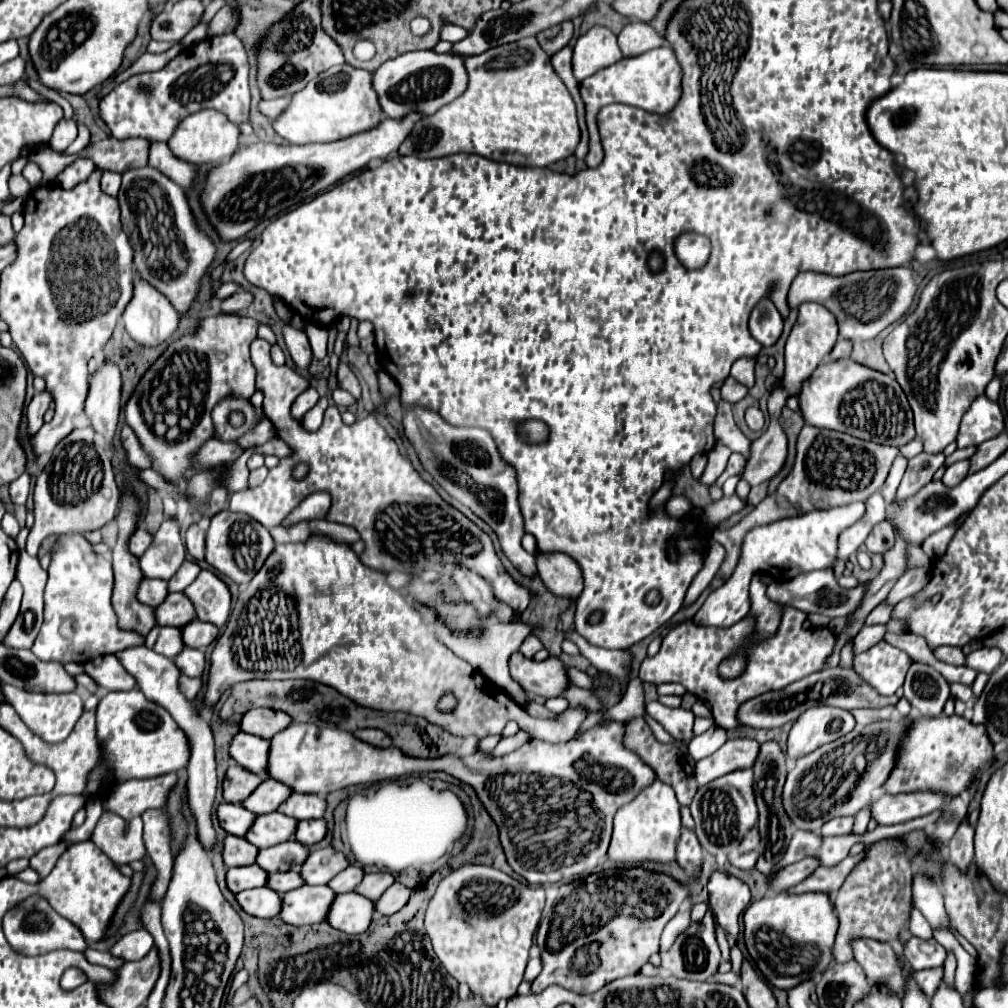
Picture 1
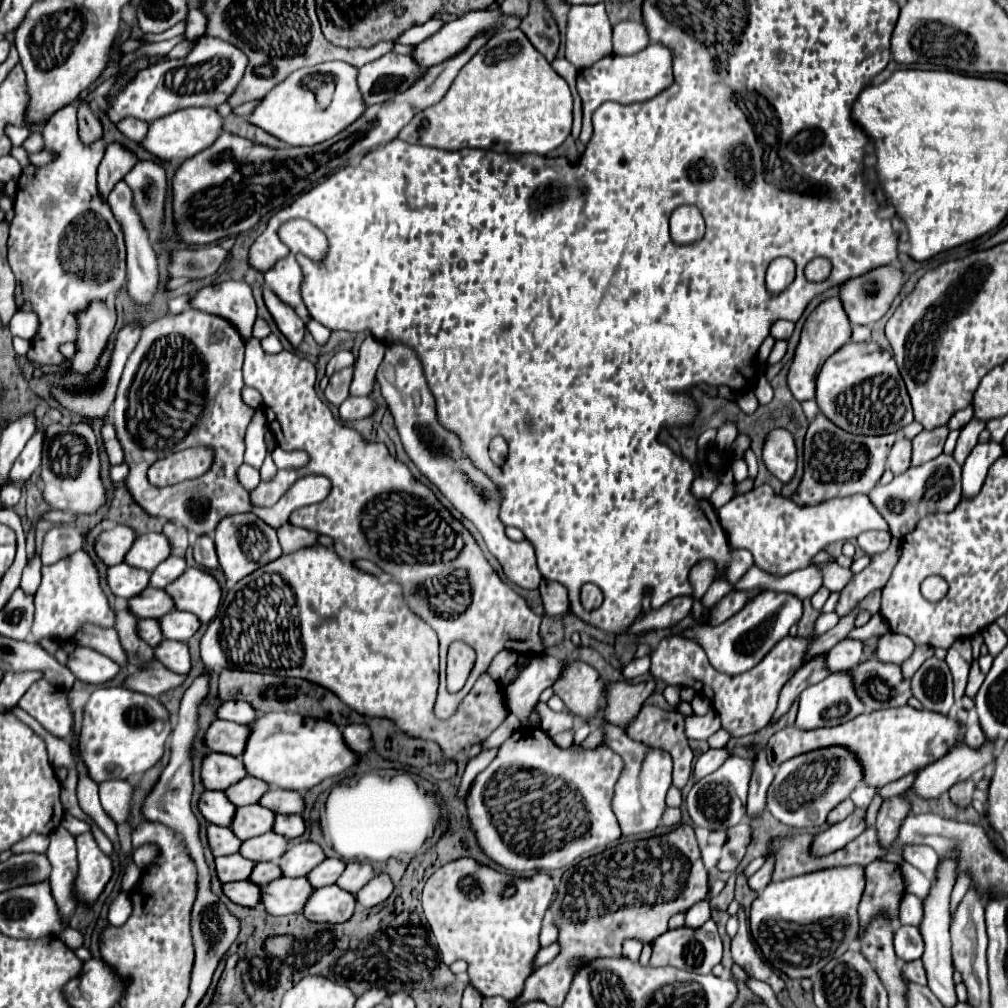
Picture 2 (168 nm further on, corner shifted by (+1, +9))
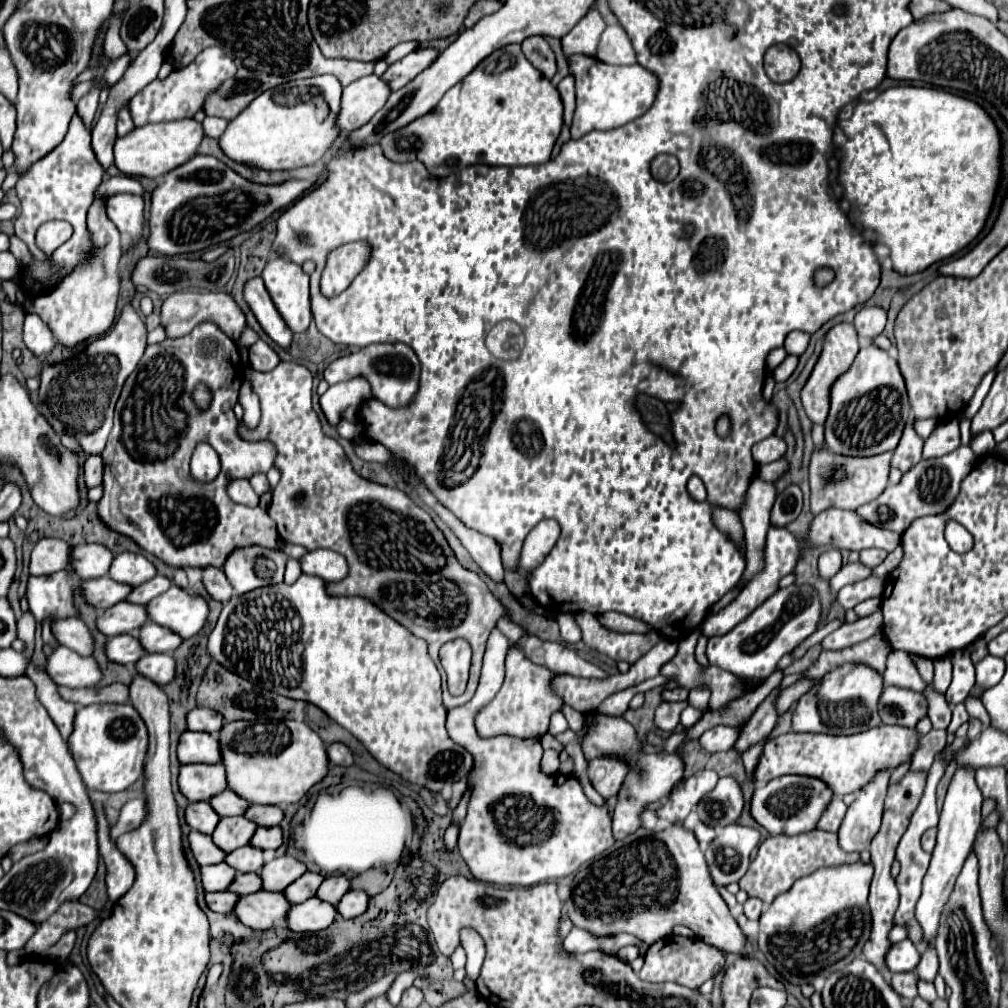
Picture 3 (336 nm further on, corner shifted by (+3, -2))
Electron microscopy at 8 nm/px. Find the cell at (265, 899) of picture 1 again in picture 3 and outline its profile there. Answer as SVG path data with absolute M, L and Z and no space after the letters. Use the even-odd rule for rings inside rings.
M219 891L219 893L207 893L205 895L207 907L215 913L233 913L239 895L235 895L233 891Z

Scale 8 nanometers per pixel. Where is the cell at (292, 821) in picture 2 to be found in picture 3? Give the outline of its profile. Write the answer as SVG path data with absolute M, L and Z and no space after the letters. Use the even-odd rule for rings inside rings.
M259 827L251 839L253 847L261 847L265 851L275 851L283 843L283 829L281 827Z

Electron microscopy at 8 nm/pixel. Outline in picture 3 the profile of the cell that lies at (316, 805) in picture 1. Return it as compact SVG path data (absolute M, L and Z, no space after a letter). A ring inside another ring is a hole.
M251 805L245 817L259 823L261 827L273 827L283 821L283 809L275 805Z

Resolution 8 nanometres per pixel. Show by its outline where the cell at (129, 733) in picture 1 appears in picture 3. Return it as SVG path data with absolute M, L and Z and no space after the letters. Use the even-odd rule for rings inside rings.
M87 705L77 711L75 729L69 737L69 749L89 789L117 793L125 791L143 777L149 735L133 705Z

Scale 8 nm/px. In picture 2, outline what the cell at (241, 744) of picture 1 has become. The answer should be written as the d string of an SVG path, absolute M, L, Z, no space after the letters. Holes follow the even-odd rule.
M215 720L207 728L203 740L211 752L223 752L229 756L241 756L247 742L247 726L231 724L225 720Z

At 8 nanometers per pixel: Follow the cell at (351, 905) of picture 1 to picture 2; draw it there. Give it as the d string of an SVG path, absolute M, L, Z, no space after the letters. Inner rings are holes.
M323 886L313 890L303 914L311 922L347 922L355 910L355 896L339 886Z

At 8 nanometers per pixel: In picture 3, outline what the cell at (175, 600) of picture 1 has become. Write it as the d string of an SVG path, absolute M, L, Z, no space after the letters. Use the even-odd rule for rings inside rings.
M117 603L109 609L105 609L99 619L97 619L97 627L101 633L105 633L107 637L113 635L137 635L139 629L149 621L147 615L147 607L145 605L137 605L137 603Z

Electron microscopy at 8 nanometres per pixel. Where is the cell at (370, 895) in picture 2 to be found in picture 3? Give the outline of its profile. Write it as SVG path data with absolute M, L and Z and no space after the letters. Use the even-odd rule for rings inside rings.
M349 891L349 895L345 895L345 899L341 899L341 903L337 905L337 911L345 919L353 919L363 915L367 907L369 907L369 895L365 891Z

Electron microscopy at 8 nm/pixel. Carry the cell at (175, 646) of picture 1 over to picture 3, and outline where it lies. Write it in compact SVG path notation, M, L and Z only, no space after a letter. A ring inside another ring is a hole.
M115 635L107 641L107 657L117 663L137 663L145 649L135 635Z

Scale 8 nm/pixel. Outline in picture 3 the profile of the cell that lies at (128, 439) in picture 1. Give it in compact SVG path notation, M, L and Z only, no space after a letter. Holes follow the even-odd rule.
M89 455L83 469L85 469L87 487L95 487L103 483L103 457L101 455Z

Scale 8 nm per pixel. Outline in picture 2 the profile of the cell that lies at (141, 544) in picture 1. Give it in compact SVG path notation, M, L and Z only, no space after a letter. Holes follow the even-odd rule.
M113 526L109 530L103 530L95 538L95 554L101 558L105 566L121 564L133 542L135 542L135 532L131 528Z

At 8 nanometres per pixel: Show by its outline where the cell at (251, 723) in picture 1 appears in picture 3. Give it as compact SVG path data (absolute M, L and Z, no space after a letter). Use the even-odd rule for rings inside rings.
M195 707L187 715L187 727L189 727L189 731L205 731L205 733L211 733L211 735L219 735L219 731L223 729L223 725L225 725L223 715L217 713L217 711L213 711L213 709Z

